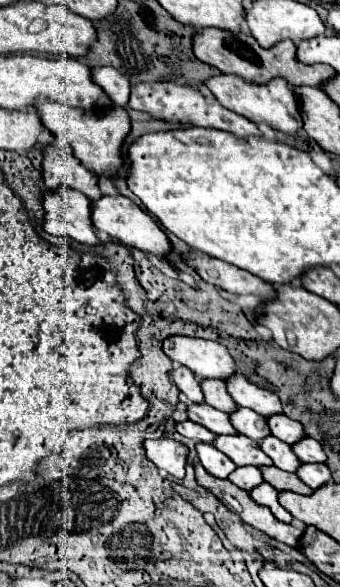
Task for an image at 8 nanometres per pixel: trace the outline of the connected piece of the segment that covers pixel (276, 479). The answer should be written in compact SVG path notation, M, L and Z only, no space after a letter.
M260 467L262 471L262 477L266 483L274 485L276 491L294 491L294 493L300 493L300 495L312 495L310 487L306 487L306 483L302 483L298 479L298 475L294 473L286 473L278 467Z

